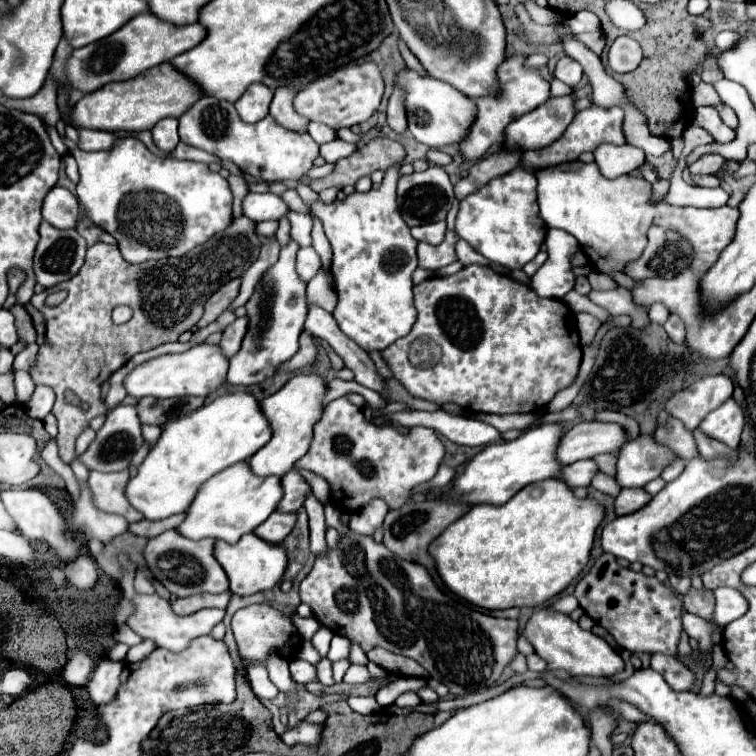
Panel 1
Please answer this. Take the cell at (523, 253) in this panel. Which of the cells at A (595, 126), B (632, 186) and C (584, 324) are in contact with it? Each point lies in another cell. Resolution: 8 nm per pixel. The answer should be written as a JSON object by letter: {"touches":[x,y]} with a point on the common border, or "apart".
{"A":{"touches":[527,169]},"B":{"touches":[538,201]},"C":"apart"}

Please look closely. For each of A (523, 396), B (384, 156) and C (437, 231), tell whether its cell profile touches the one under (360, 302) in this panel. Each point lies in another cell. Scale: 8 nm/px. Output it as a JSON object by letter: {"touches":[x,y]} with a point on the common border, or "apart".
{"A":{"touches":[414,322]},"B":{"touches":[391,165]},"C":{"touches":[412,235]}}

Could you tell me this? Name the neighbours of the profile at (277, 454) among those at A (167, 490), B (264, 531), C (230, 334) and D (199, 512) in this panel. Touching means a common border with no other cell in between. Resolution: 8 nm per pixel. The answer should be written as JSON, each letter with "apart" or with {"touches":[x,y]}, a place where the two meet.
{"A":{"touches":[271,429]},"B":"apart","C":"apart","D":{"touches":[259,475]}}

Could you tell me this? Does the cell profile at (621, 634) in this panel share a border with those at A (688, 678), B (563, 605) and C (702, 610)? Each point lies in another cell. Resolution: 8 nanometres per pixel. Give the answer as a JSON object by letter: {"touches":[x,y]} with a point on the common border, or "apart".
{"A":{"touches":[663,653]},"B":{"touches":[576,600]},"C":{"touches":[683,603]}}

